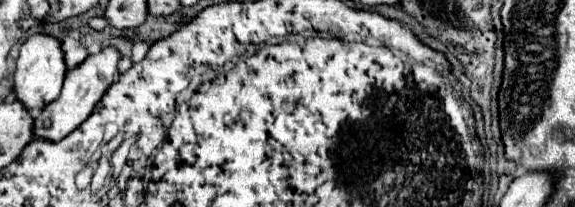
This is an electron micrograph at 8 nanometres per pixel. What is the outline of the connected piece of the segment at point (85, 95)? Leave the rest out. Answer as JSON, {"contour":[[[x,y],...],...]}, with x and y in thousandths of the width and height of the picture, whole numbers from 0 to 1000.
{"contour":[[[181,227],[174,256],[157,266],[146,285],[136,324],[122,333],[111,382],[108,459],[87,498],[87,517],[77,517],[73,546],[59,585],[59,662],[66,671],[83,671],[83,681],[104,681],[118,643],[125,643],[139,594],[146,594],[157,546],[163,536],[163,507],[177,478],[177,459],[188,440],[188,420],[205,382],[205,304],[212,266],[202,227]]]}

